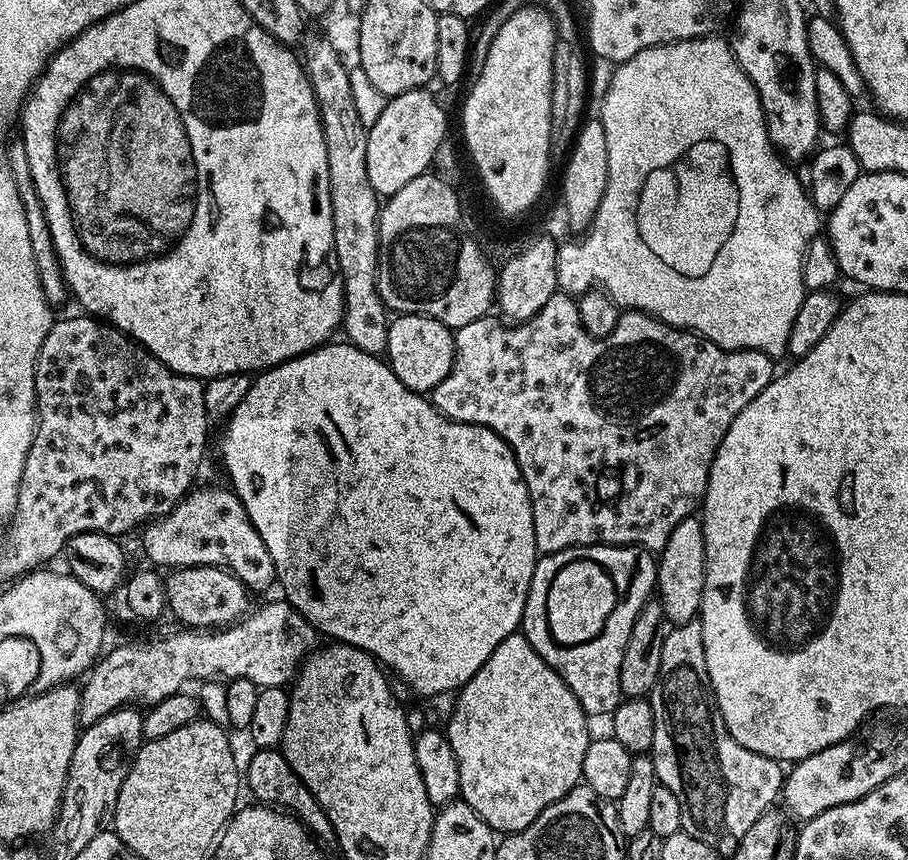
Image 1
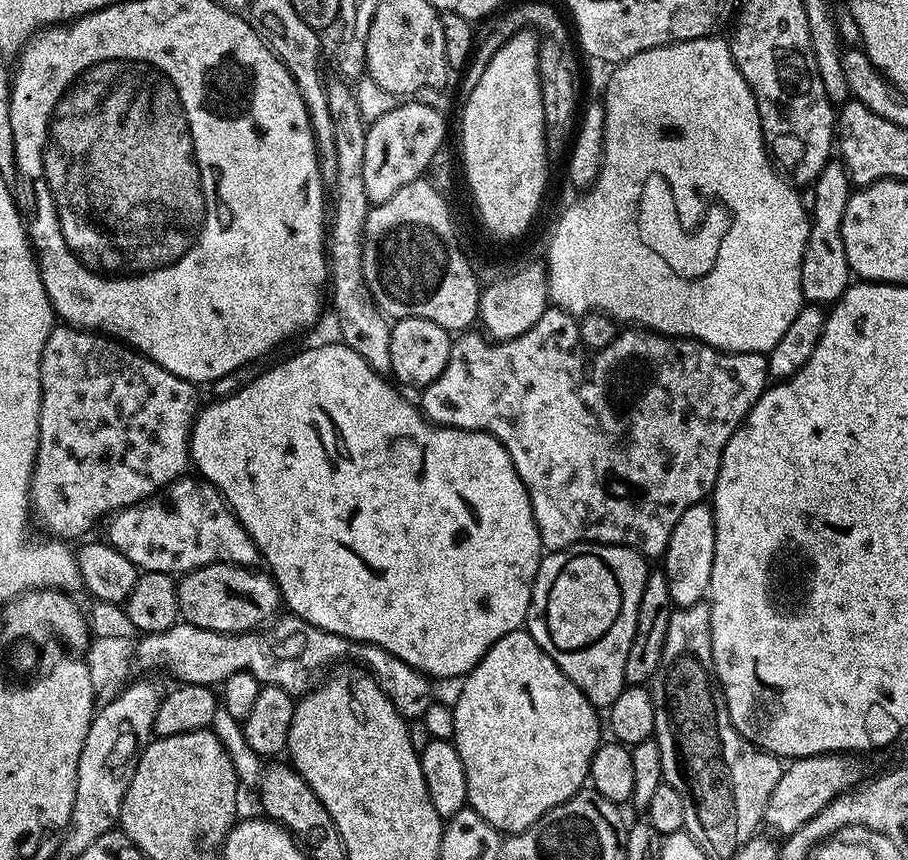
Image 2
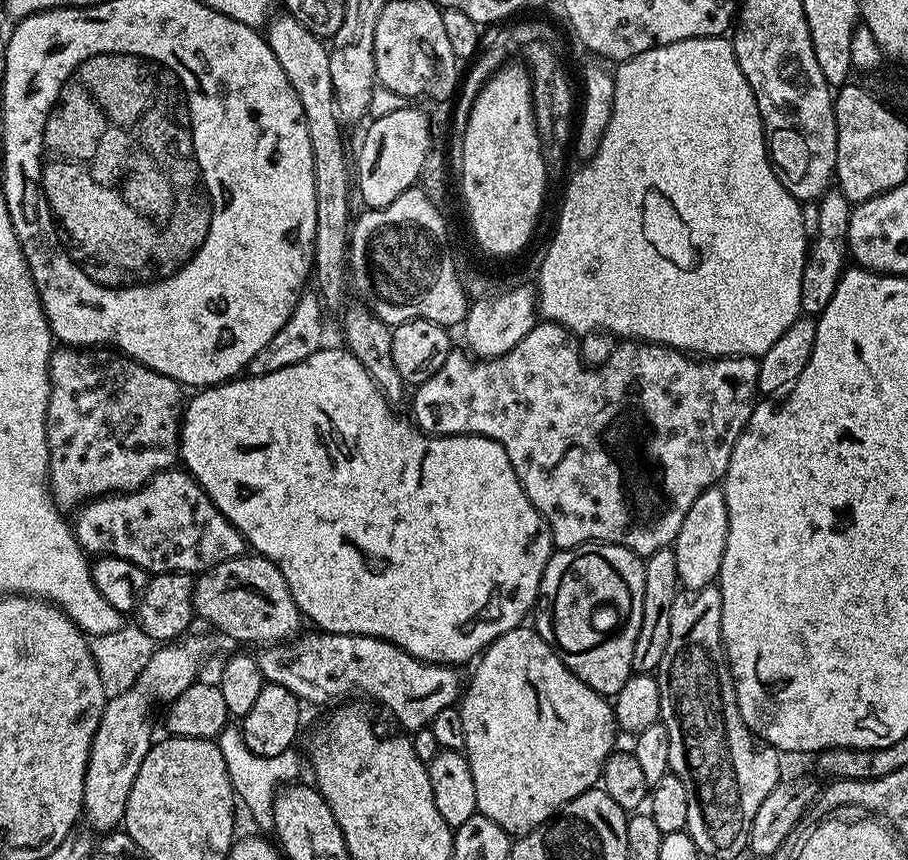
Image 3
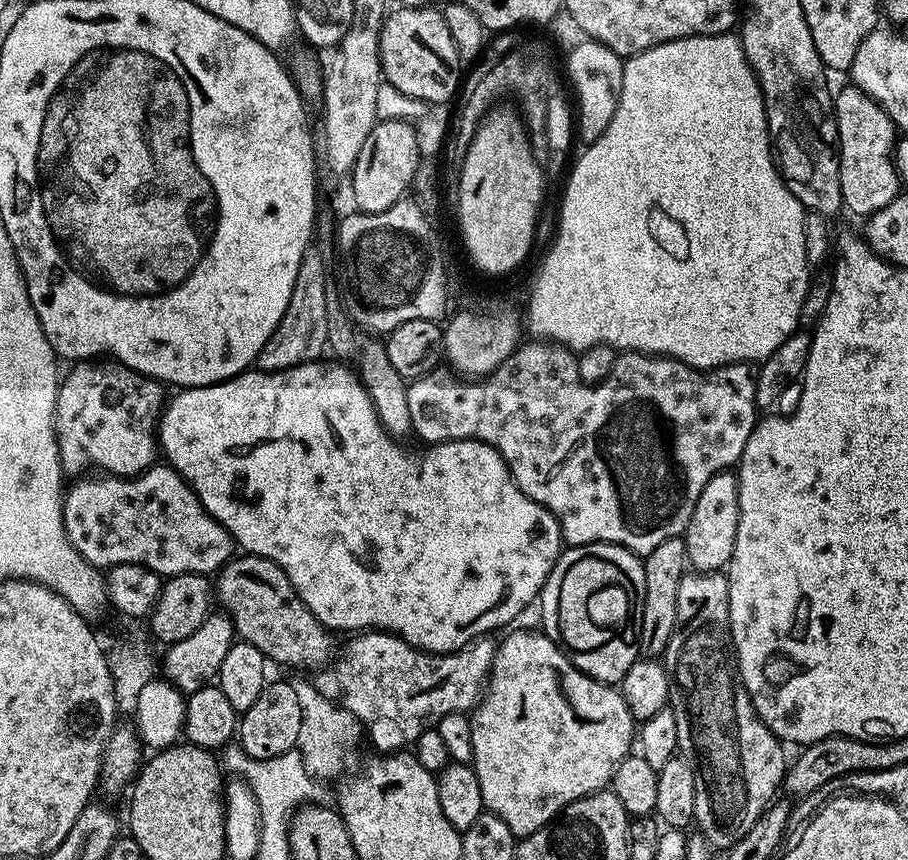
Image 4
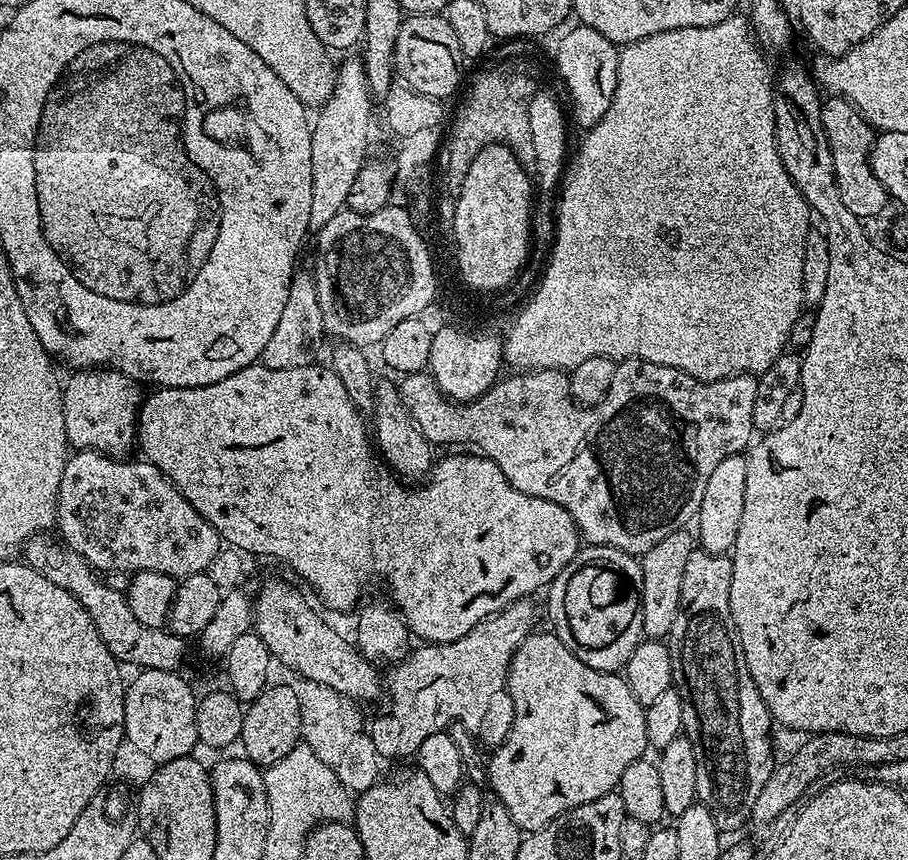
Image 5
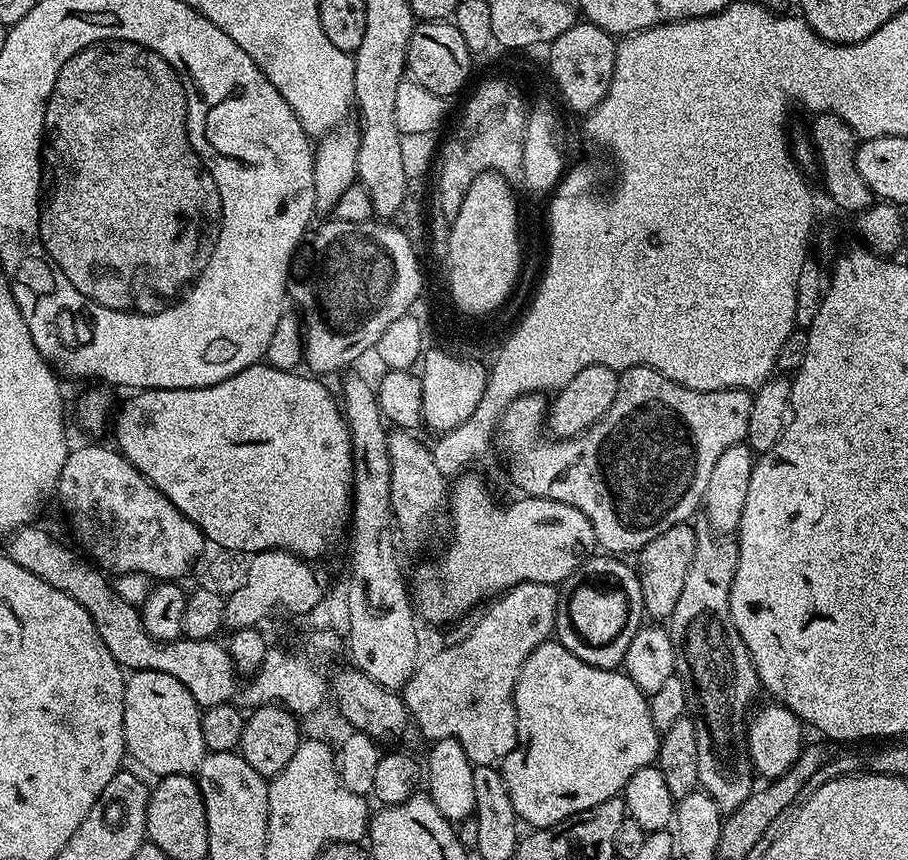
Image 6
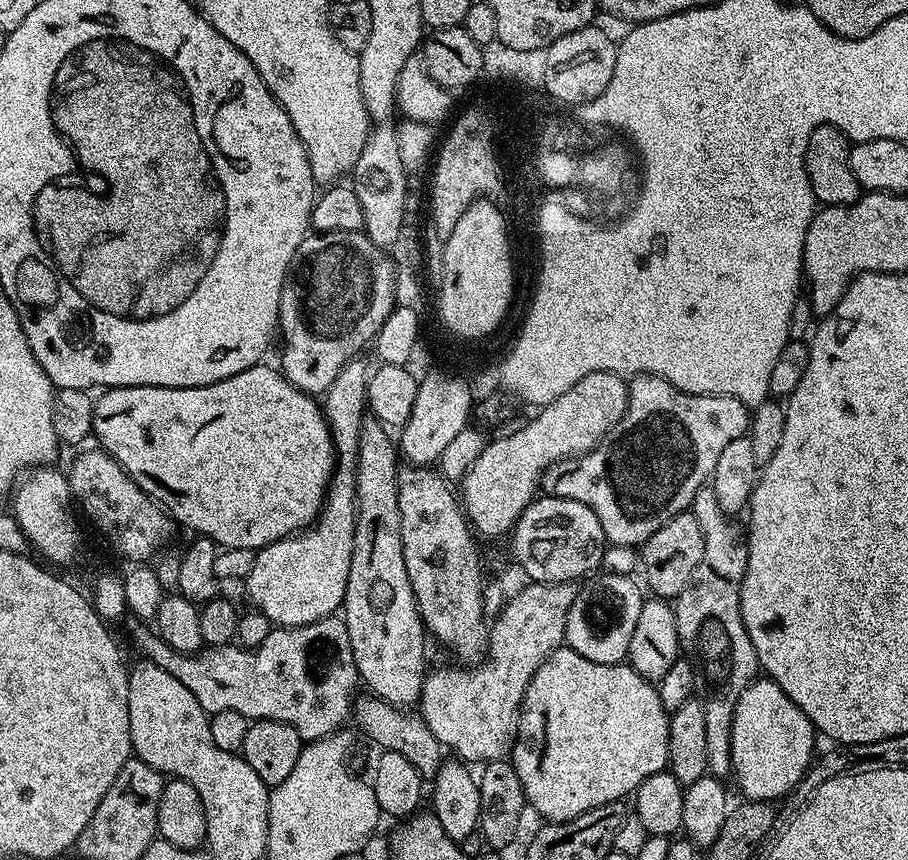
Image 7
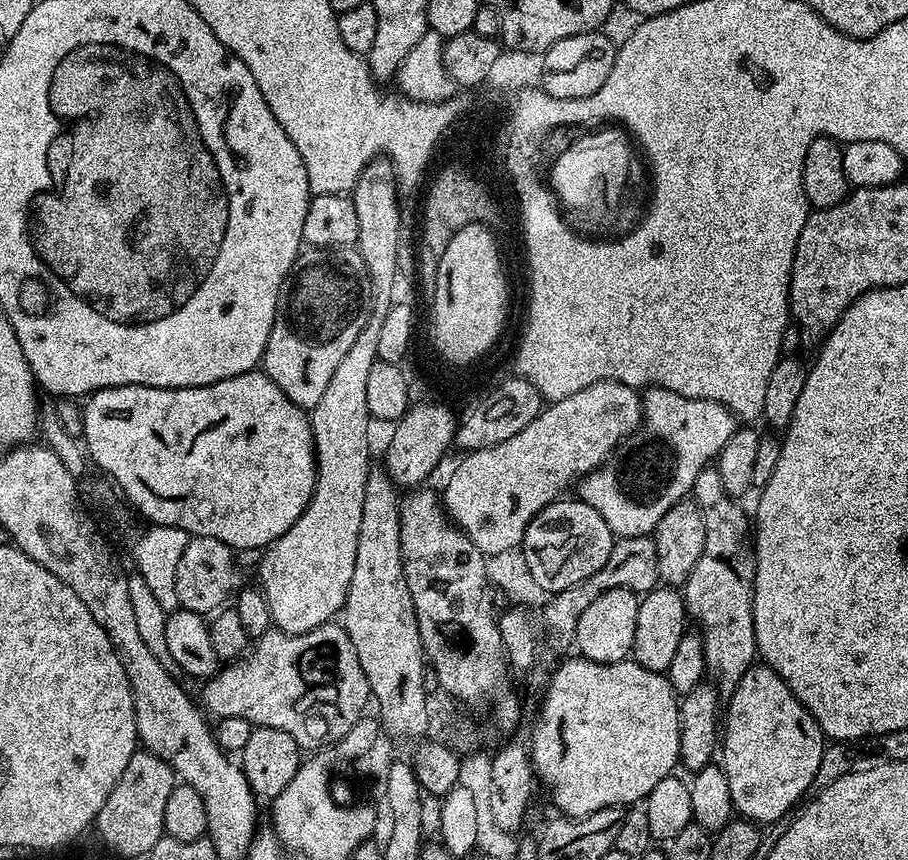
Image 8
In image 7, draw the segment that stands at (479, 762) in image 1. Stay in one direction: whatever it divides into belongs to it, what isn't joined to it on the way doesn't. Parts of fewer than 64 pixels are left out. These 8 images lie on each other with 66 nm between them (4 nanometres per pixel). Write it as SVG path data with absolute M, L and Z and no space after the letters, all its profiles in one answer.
M570 647L555 648L530 678L516 745L510 753L510 763L522 782L527 807L545 816L545 821L559 822L578 818L598 806L623 801L623 796L631 797L650 774L667 769L669 719L670 713L662 706L659 687L642 678L631 664L599 664L582 658L582 654Z

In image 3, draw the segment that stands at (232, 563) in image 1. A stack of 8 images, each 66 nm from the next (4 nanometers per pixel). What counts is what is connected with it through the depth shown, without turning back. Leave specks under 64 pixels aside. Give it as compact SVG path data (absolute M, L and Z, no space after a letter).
M176 466L167 472L157 472L154 478L133 492L97 496L75 516L76 541L85 553L96 558L126 558L149 574L199 574L218 562L226 562L246 552L242 533L220 513L218 506L214 506L200 483Z

